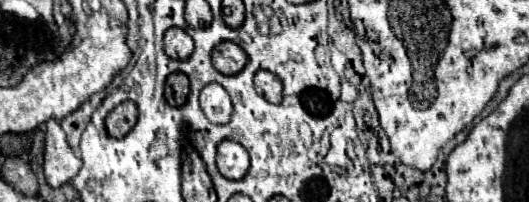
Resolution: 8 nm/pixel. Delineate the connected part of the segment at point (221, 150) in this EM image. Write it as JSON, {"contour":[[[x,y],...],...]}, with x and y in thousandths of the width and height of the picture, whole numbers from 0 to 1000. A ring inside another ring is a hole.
{"contour":[[[423,688],[412,708],[408,817],[423,876],[457,886],[465,866],[465,837],[473,827],[473,777],[454,708]]]}

